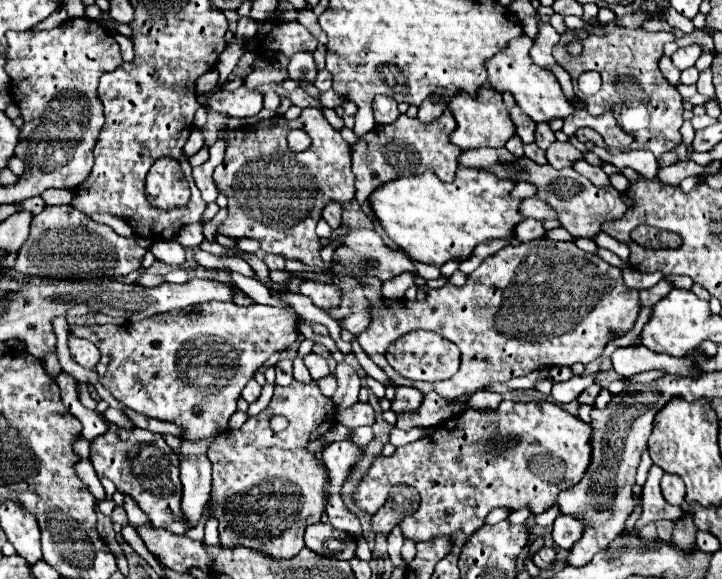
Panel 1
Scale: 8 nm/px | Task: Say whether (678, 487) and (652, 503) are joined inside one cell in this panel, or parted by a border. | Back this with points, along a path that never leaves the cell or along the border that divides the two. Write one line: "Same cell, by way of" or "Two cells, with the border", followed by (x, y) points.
Two cells, with the border (664, 472), (660, 483), (661, 492), (663, 493), (664, 499), (669, 504), (683, 507)

